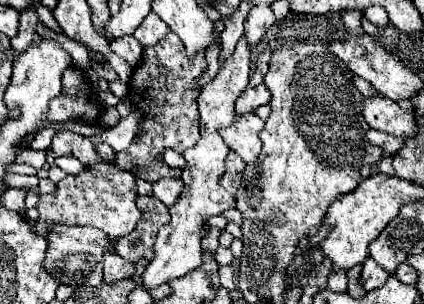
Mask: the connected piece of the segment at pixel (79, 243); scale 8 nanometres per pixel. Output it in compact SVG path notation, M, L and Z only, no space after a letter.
M53 225L47 233L47 253L43 267L59 277L63 285L101 285L103 283L103 253L111 249L107 235L95 227Z

